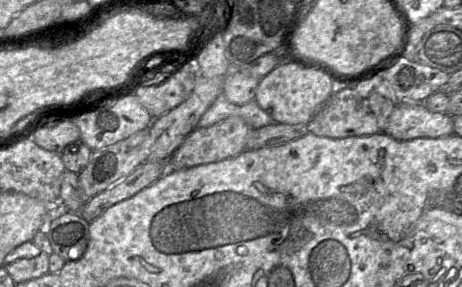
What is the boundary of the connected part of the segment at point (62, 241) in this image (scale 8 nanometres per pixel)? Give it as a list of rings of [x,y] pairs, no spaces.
[[[65,212],[49,220],[45,230],[53,248],[53,253],[60,255],[65,261],[78,259],[86,249],[89,237],[89,222],[79,212]]]

